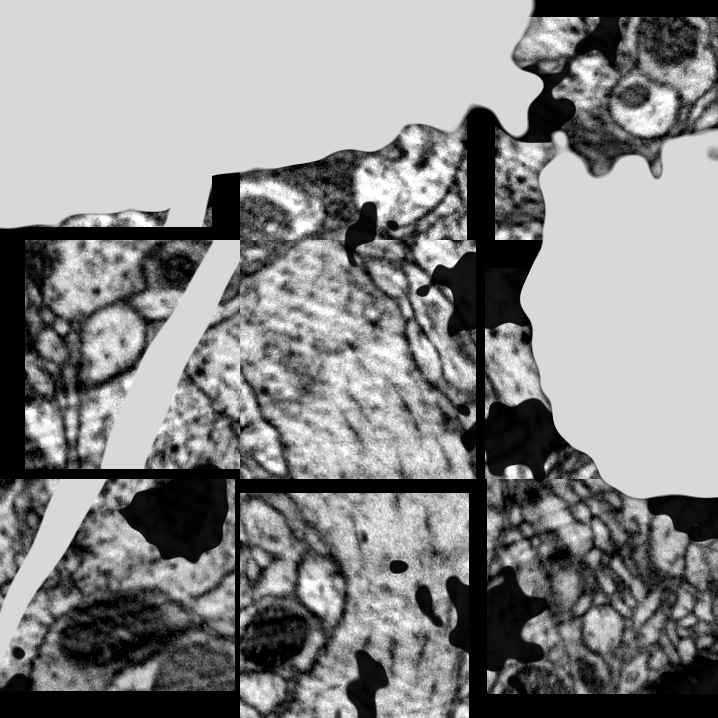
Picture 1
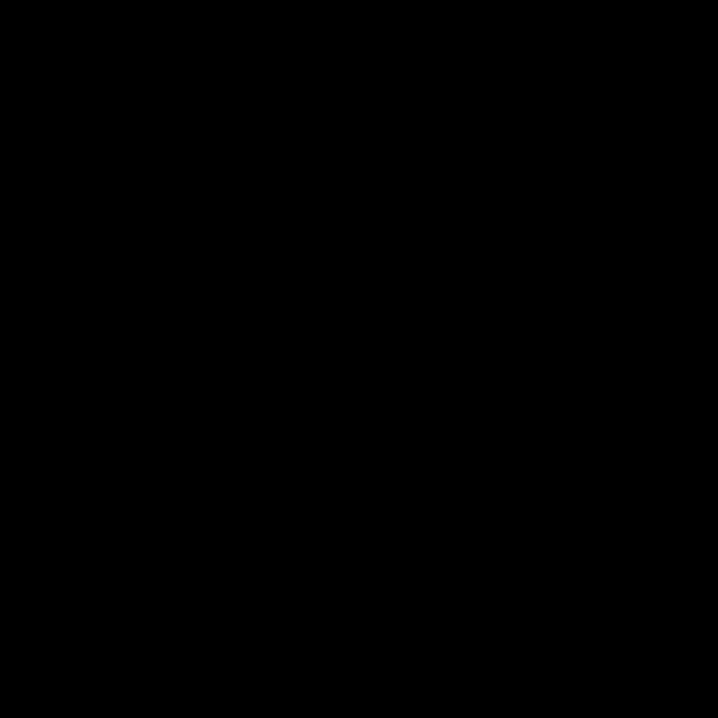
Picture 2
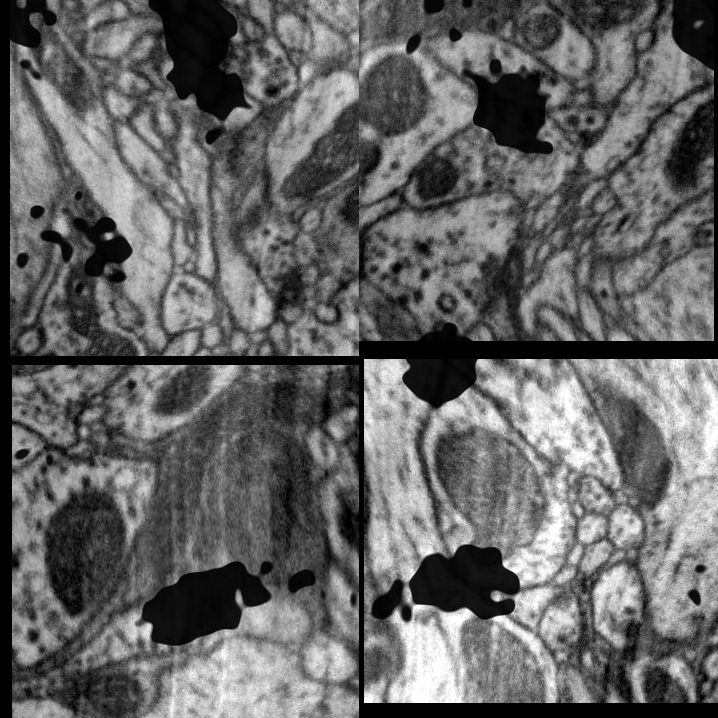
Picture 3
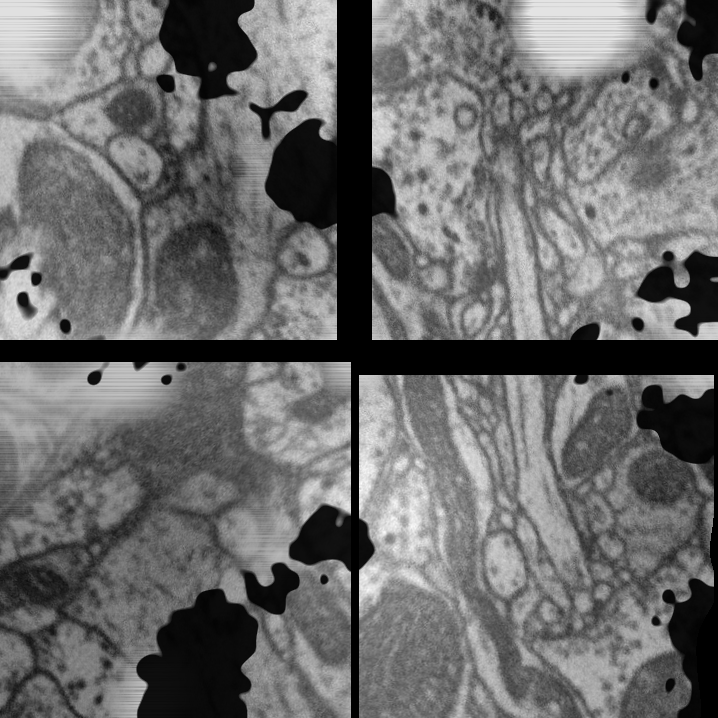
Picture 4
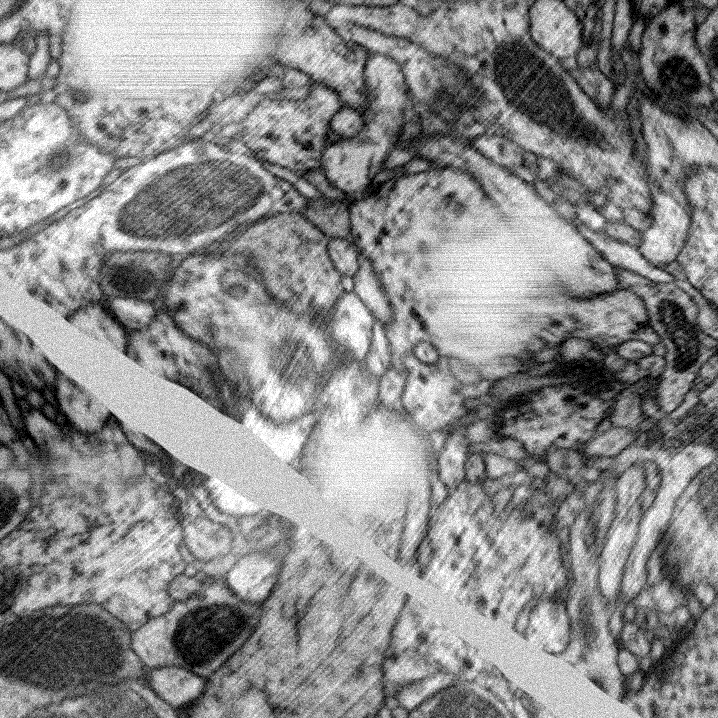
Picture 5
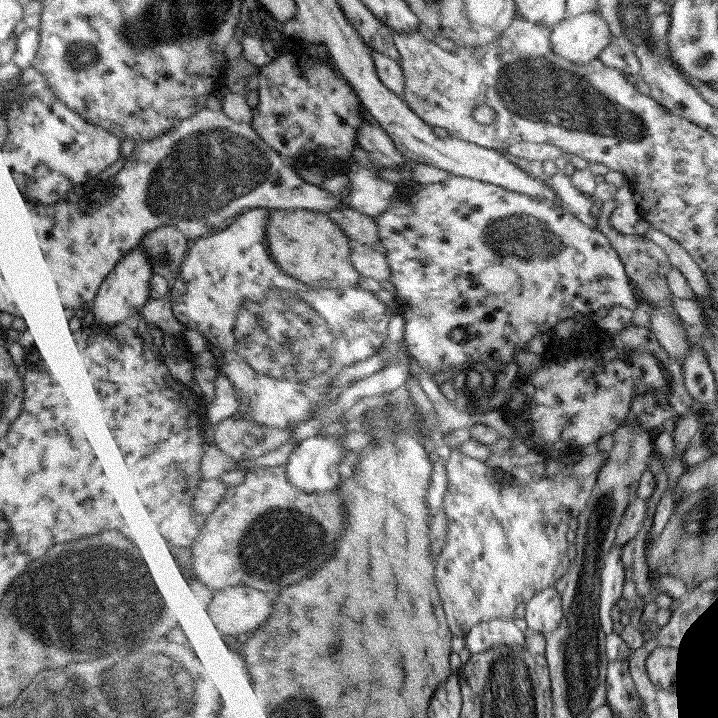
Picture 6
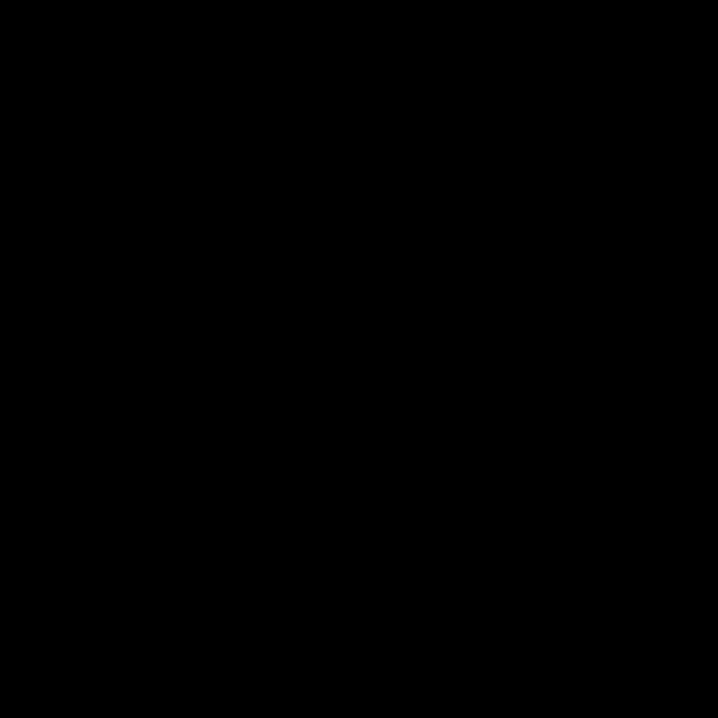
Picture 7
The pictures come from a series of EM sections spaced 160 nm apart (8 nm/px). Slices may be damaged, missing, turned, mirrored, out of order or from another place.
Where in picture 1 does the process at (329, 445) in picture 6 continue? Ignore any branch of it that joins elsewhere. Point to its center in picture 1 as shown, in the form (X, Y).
(321, 582)

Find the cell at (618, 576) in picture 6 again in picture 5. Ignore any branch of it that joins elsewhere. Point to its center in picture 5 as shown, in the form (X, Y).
(623, 530)

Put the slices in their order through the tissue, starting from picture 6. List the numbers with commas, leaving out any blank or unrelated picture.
6, 5, 1, 4, 3

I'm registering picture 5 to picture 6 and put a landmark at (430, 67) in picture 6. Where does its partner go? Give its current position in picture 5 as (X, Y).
(427, 46)

